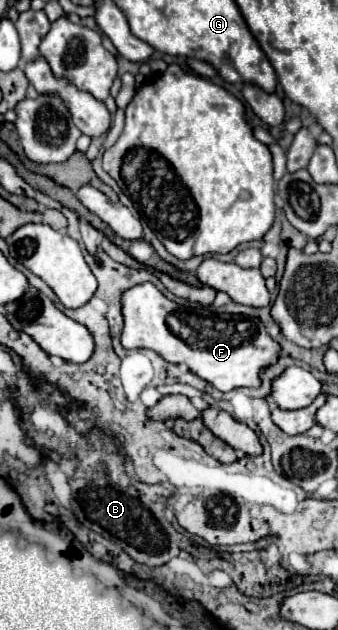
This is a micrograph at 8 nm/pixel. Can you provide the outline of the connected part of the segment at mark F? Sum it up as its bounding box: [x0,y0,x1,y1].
[122,283,280,391]

